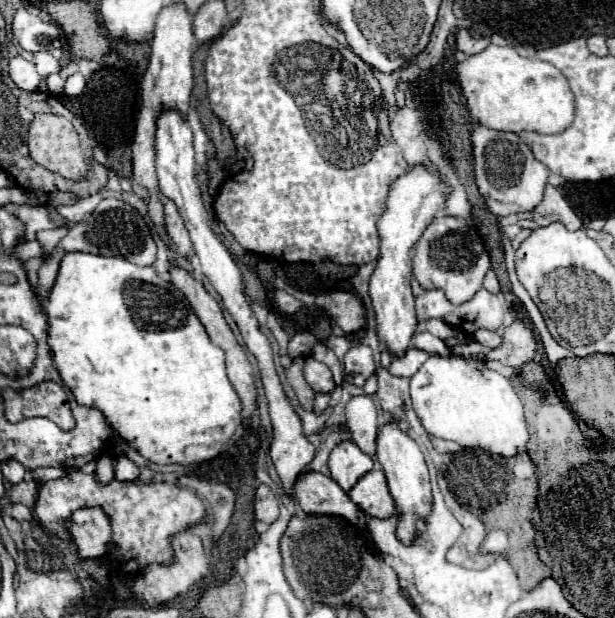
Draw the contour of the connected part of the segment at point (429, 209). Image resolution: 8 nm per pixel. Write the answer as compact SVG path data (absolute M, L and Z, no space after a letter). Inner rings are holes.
M426 166L410 168L390 186L386 210L378 220L380 258L372 274L374 278L370 278L370 298L374 302L378 338L392 356L404 356L406 350L410 348L412 336L416 334L418 320L414 310L414 296L410 290L410 278L412 278L410 252L414 242L422 236L426 226L436 216L436 212L444 208L446 194L448 194L448 186L442 182L436 170L430 170Z

